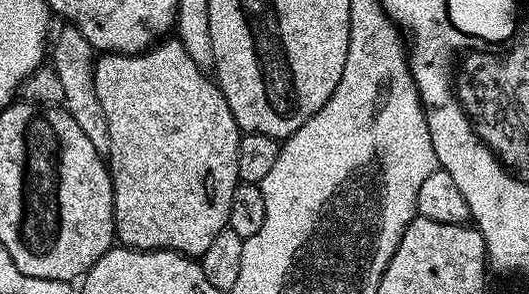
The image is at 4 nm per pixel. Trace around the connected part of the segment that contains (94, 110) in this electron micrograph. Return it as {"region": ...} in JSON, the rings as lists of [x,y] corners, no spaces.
{"region":[[[68,24],[62,25],[58,32],[57,39],[51,42],[51,65],[53,71],[59,76],[63,83],[63,108],[83,128],[83,136],[91,140],[95,146],[95,152],[101,155],[108,155],[111,148],[111,136],[107,132],[107,116],[103,116],[103,104],[99,104],[99,96],[95,96],[95,76],[93,75],[93,63],[95,51],[93,45],[79,32],[79,28]]]}

